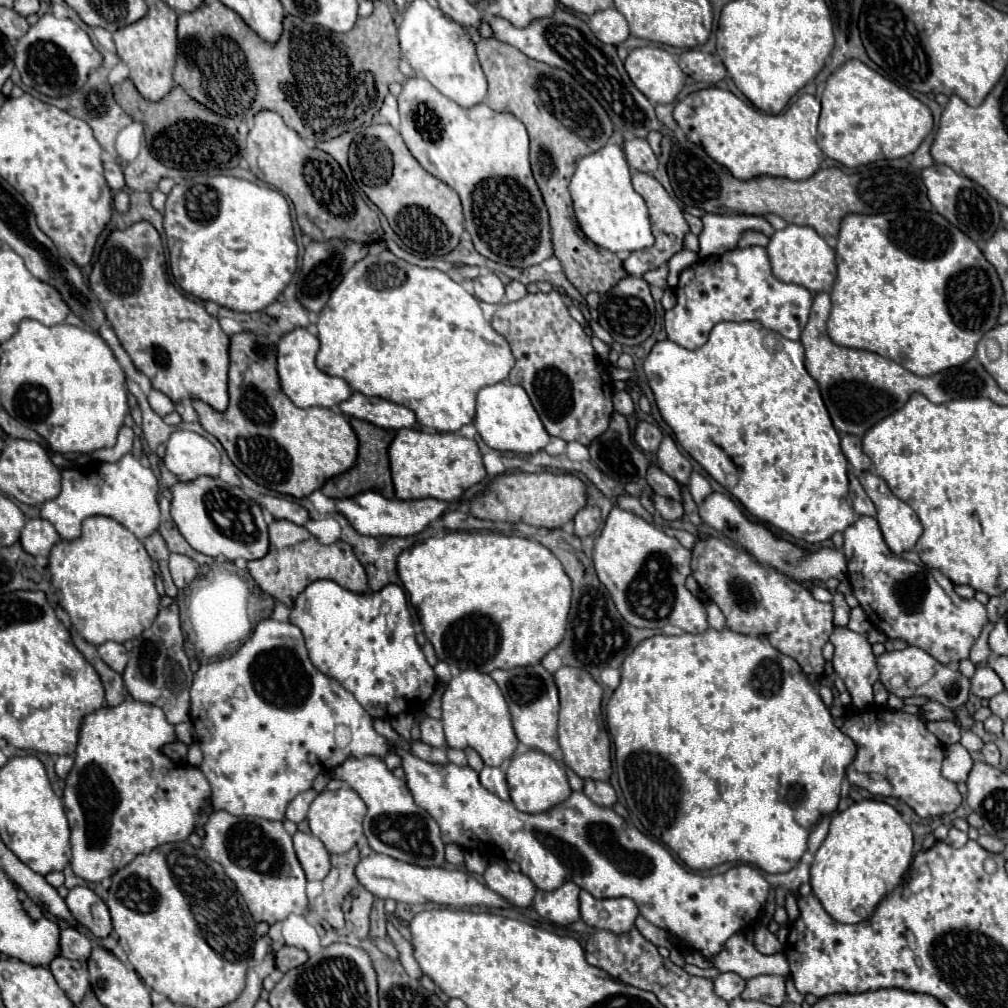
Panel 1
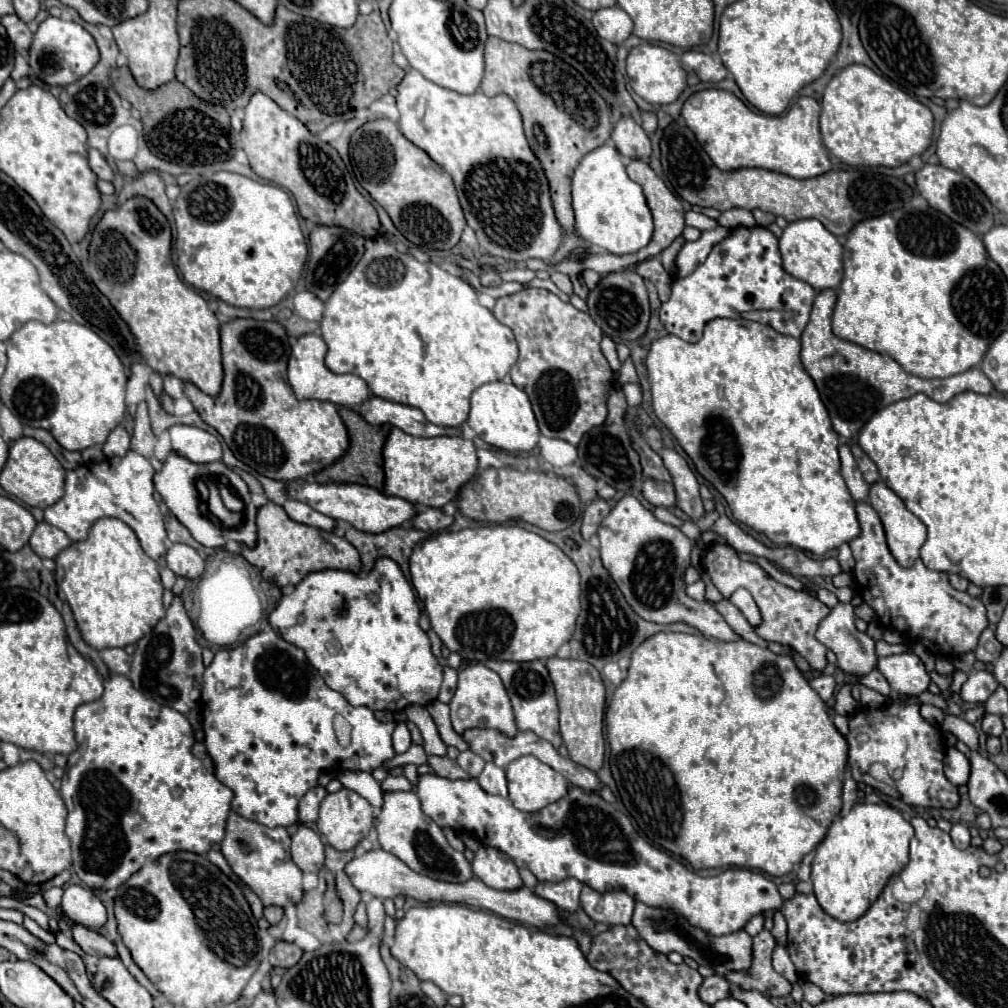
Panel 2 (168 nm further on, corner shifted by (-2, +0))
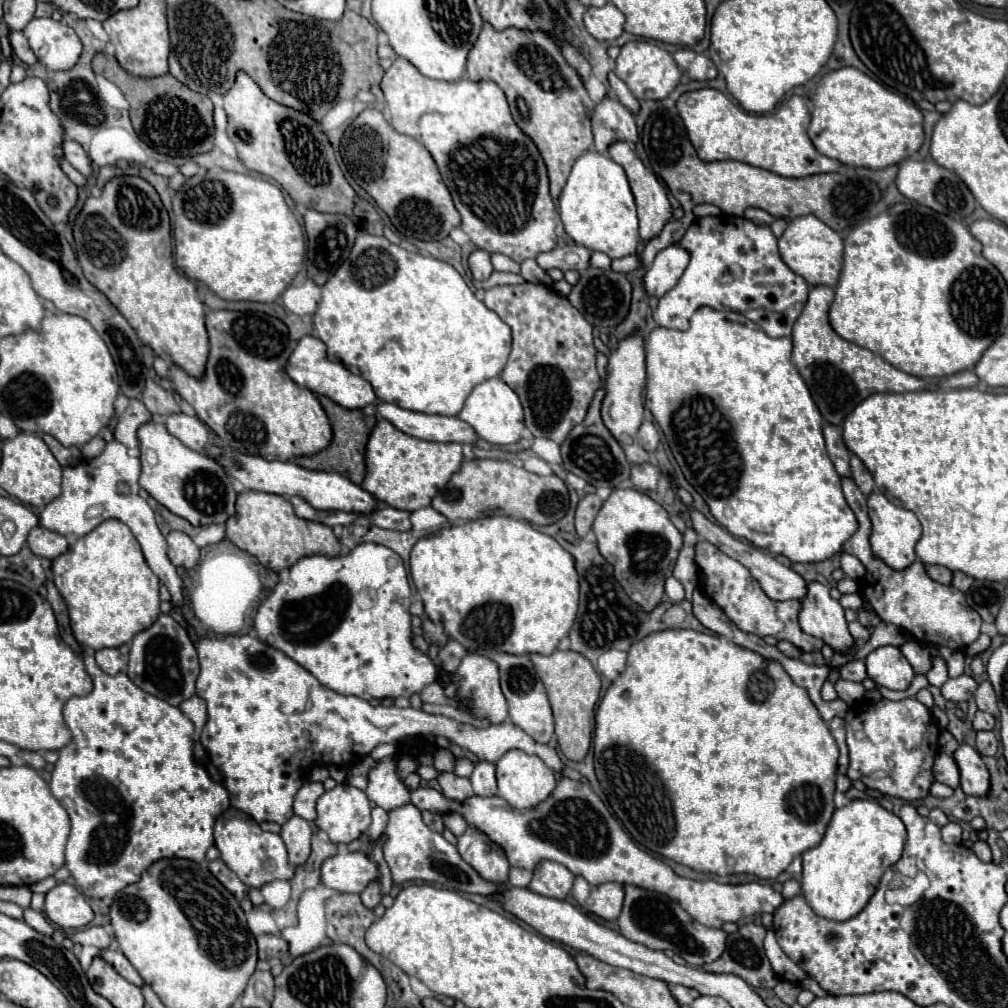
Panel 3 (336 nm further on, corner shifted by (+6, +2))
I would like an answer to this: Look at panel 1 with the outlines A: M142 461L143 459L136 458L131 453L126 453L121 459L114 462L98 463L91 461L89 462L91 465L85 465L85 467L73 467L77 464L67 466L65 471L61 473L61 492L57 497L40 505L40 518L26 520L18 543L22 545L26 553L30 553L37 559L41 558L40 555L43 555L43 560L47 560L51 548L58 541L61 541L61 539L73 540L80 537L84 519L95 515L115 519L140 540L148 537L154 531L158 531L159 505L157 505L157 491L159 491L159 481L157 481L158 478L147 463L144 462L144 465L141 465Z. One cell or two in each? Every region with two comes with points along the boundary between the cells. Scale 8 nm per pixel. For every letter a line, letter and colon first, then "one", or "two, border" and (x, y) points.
A: two, border (40, 518), (48, 520), (61, 538)

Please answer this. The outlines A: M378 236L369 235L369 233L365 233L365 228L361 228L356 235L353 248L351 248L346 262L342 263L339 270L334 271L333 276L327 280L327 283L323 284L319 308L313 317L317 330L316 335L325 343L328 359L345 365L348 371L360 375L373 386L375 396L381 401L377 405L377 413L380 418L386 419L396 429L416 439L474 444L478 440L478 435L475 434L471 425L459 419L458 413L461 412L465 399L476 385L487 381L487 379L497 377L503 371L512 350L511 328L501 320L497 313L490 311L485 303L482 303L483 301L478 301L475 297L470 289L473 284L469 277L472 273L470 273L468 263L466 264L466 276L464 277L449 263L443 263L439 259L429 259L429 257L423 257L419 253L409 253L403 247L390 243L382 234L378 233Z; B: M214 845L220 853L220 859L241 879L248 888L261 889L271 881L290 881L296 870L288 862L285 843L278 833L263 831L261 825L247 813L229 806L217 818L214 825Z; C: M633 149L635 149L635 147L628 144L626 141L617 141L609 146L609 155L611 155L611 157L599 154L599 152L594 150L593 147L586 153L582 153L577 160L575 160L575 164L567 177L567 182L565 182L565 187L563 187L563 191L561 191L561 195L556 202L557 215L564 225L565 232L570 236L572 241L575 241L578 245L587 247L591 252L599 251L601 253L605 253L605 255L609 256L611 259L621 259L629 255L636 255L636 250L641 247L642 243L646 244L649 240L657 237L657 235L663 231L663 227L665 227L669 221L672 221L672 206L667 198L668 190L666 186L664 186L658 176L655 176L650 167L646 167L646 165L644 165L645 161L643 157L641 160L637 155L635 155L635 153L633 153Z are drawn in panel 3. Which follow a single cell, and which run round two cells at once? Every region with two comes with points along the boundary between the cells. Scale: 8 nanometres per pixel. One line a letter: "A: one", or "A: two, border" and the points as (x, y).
A: two, border (381, 402), (394, 402), (404, 408), (421, 412), (457, 416)
B: one
C: two, border (610, 158), (626, 174), (636, 205), (637, 230), (641, 243)

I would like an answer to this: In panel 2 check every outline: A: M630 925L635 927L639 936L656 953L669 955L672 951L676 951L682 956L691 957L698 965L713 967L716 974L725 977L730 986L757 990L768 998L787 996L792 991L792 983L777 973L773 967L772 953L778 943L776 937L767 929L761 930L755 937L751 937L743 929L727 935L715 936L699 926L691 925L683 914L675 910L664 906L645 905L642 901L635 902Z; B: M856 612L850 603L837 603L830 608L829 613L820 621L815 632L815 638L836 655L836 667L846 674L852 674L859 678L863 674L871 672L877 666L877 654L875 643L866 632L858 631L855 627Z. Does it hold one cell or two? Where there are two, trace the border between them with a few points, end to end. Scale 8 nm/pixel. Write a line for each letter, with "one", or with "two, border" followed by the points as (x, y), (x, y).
A: two, border (752, 937), (749, 966), (742, 970), (731, 970), (722, 975)
B: one

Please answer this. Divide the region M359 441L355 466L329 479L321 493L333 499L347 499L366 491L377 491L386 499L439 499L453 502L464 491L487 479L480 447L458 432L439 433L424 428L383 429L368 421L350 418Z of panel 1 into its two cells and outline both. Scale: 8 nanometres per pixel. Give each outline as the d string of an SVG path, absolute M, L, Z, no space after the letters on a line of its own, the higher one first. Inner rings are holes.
M350 418L350 422L359 441L355 466L349 469L349 471L346 471L346 473L329 479L323 485L323 488L321 488L321 493L334 501L355 497L355 495L365 493L366 491L377 491L377 493L383 495L386 499L396 498L388 455L389 447L393 442L393 438L395 438L396 430L383 429L361 419Z
M403 428L396 430L395 438L388 451L391 464L392 481L395 488L396 499L439 499L453 502L459 500L464 491L487 479L487 470L483 463L480 447L468 437L462 437L458 432L439 433L424 428Z

